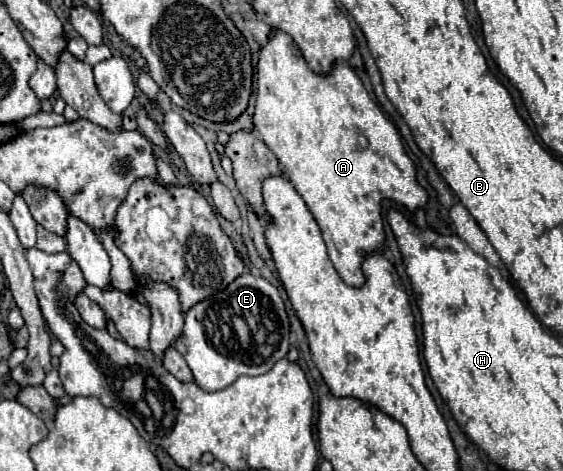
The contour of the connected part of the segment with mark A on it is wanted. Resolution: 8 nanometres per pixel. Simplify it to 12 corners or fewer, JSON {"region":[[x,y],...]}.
{"region":[[274,30],[254,128],[348,286],[430,200],[356,72]]}

